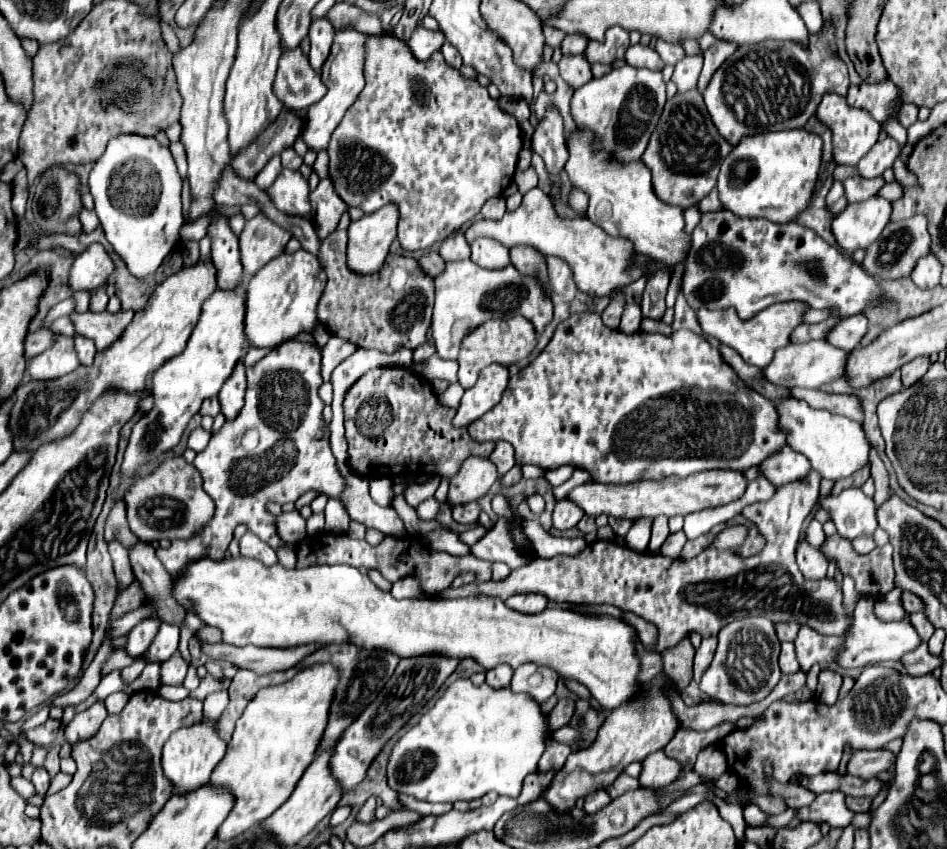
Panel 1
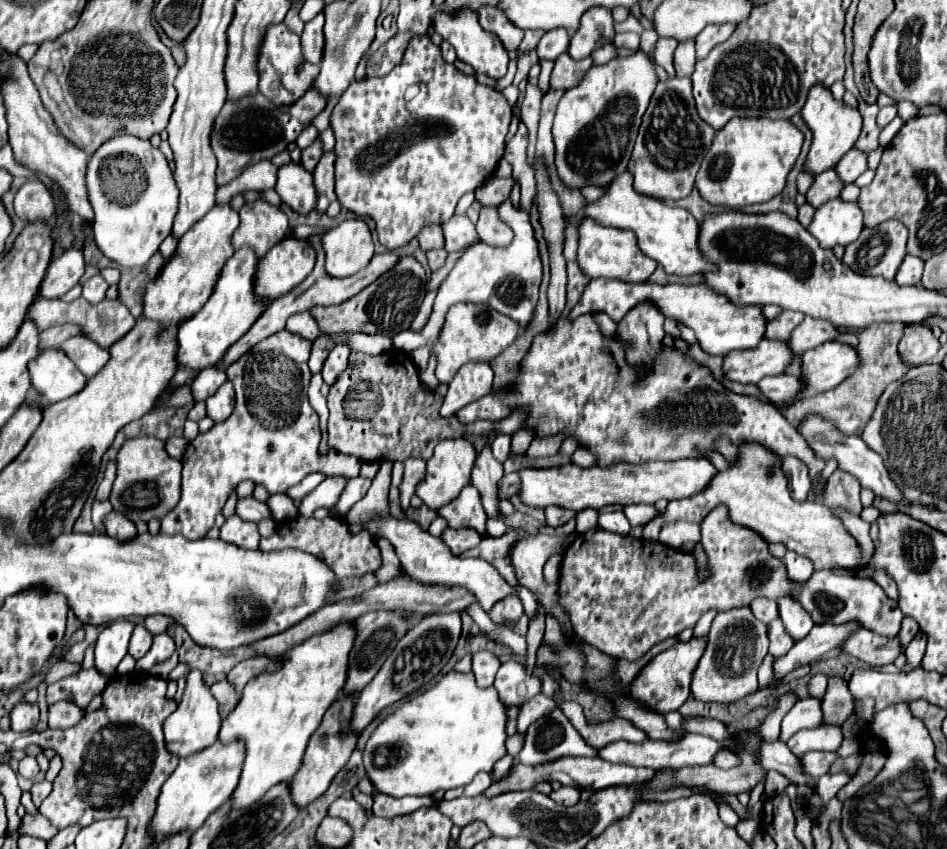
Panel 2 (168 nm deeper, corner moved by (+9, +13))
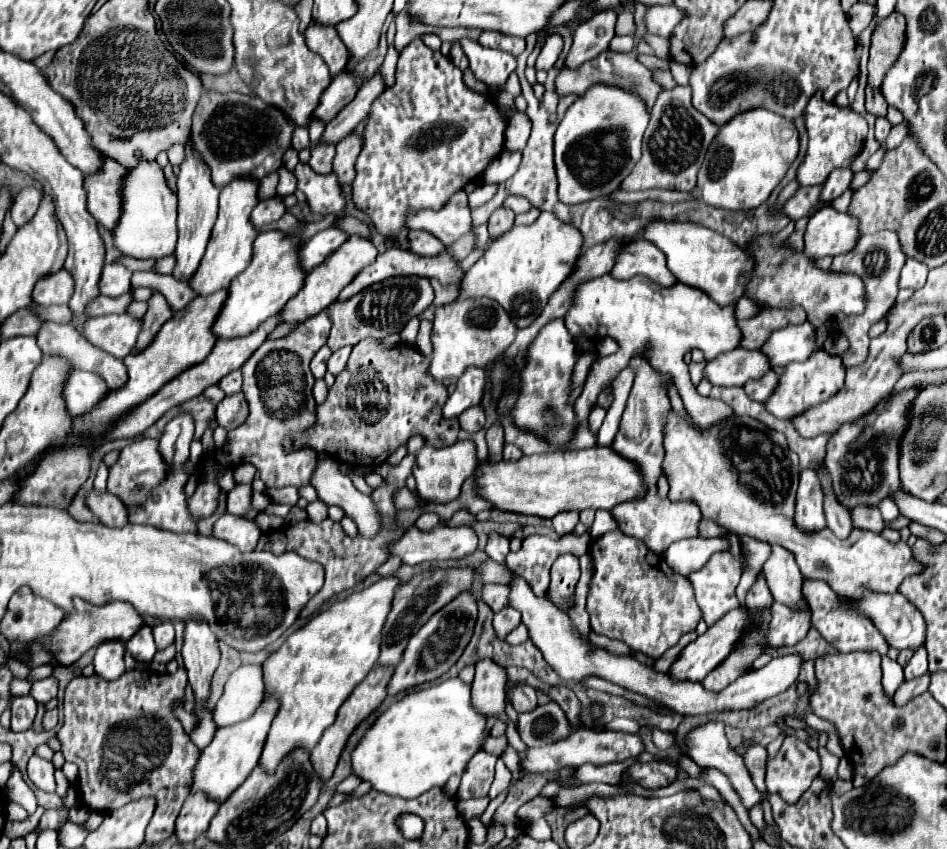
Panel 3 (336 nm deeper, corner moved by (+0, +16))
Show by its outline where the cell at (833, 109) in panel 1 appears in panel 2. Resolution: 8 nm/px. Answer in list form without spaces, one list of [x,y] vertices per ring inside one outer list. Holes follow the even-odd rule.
[[[819,83],[809,91],[809,97],[805,101],[801,115],[803,115],[805,123],[809,125],[809,129],[813,131],[813,143],[811,143],[811,151],[807,155],[807,161],[805,161],[805,169],[815,175],[821,171],[833,169],[839,163],[839,159],[855,145],[855,141],[861,133],[862,117],[859,111],[851,109],[843,101],[837,101],[833,97],[833,93],[825,85]]]

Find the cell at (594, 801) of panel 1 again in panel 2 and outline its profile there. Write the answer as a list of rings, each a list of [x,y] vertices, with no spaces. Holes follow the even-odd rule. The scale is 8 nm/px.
[[[561,787],[561,789],[551,793],[551,799],[555,799],[557,803],[569,807],[569,805],[573,805],[581,799],[581,791],[577,787]]]

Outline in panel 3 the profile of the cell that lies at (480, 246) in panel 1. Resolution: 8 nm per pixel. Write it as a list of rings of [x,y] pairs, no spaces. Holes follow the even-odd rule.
[[[460,190],[448,198],[448,202],[440,210],[420,210],[408,212],[404,226],[408,230],[424,230],[440,240],[446,248],[454,244],[462,234],[470,232],[470,206],[466,192]]]

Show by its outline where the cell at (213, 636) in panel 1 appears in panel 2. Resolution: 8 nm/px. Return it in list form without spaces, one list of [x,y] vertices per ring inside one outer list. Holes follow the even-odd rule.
[[[151,615],[145,619],[145,625],[149,627],[149,631],[153,631],[153,635],[157,635],[157,633],[165,633],[171,625],[175,625],[175,619],[165,615]]]

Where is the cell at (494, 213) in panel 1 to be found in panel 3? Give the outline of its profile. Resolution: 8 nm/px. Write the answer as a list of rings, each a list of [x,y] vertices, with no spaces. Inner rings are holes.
[[[498,208],[488,220],[488,232],[492,238],[506,234],[514,226],[514,212],[508,208]]]

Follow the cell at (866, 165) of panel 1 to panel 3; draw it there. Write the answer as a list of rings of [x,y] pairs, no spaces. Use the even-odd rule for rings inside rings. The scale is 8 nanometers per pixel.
[[[838,168],[838,170],[830,172],[828,180],[826,180],[826,182],[824,182],[824,186],[822,186],[820,202],[830,204],[834,198],[842,196],[842,192],[846,192],[846,190],[848,190],[850,180],[852,180],[852,172],[850,172],[848,168]]]

